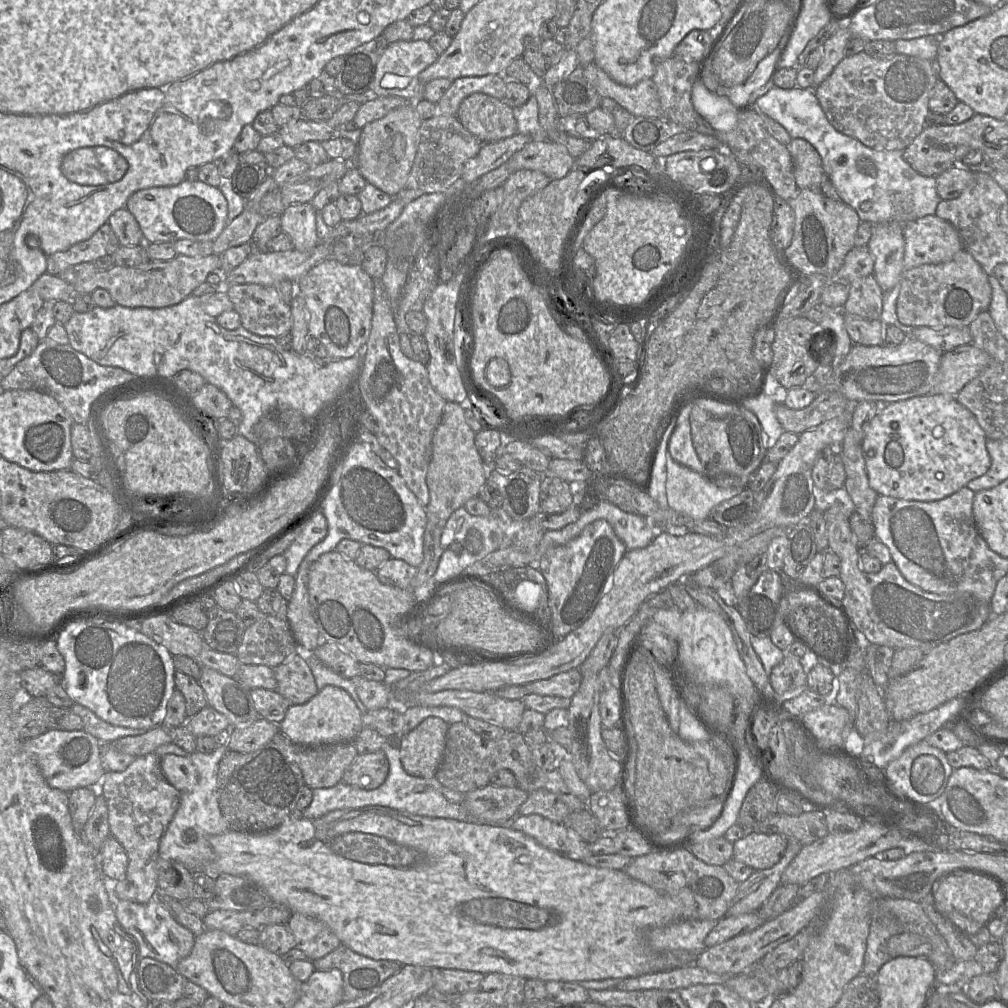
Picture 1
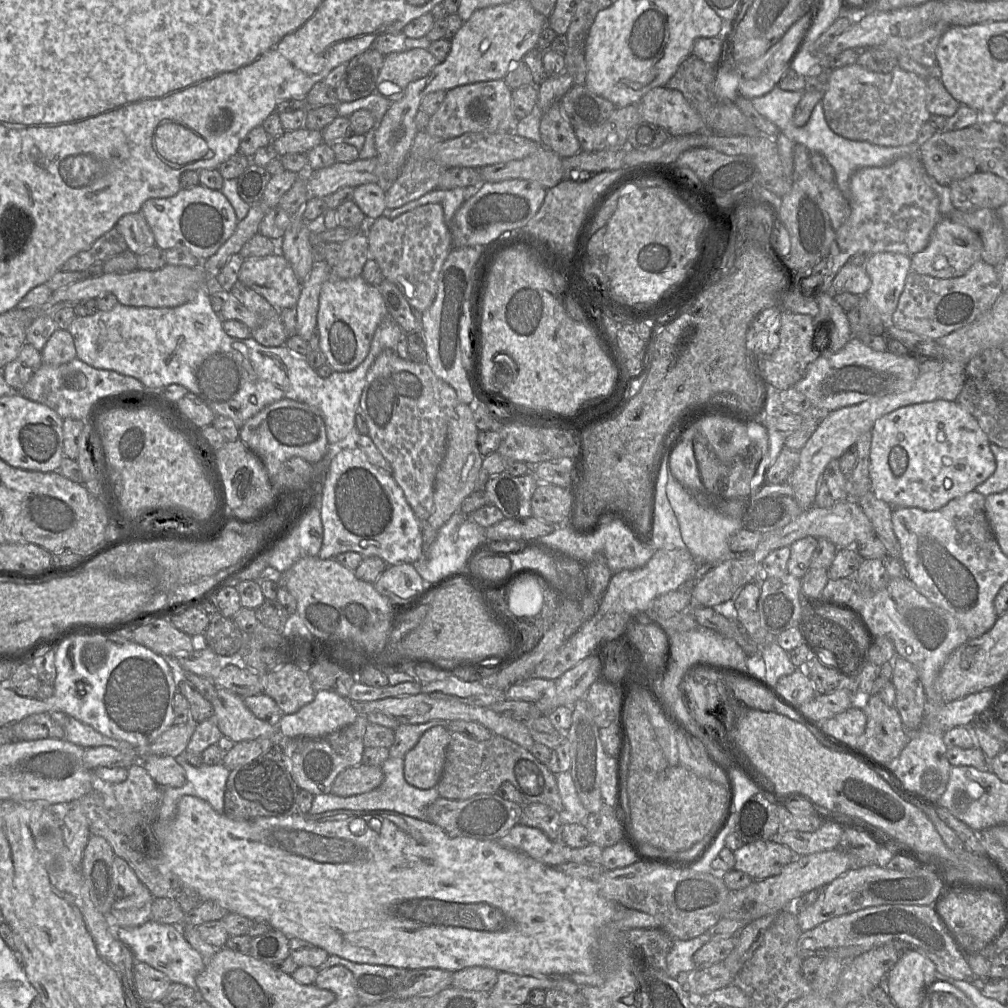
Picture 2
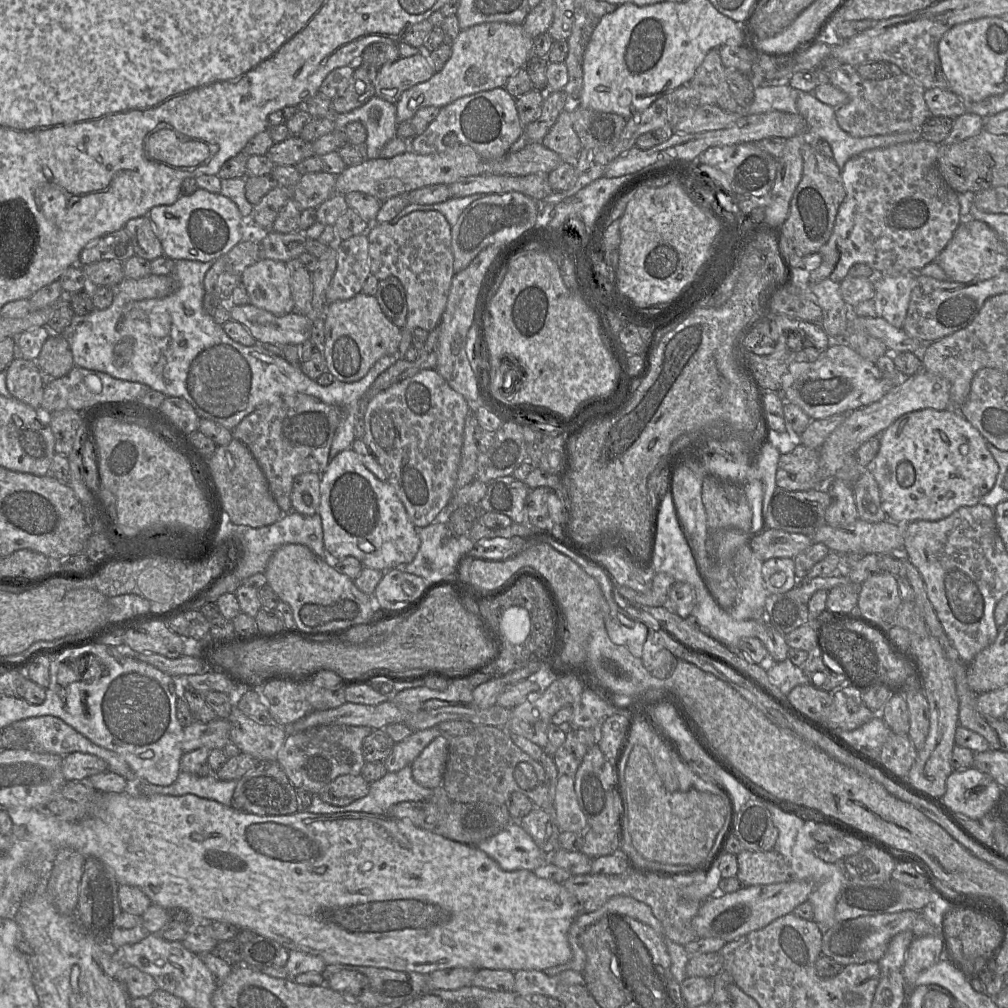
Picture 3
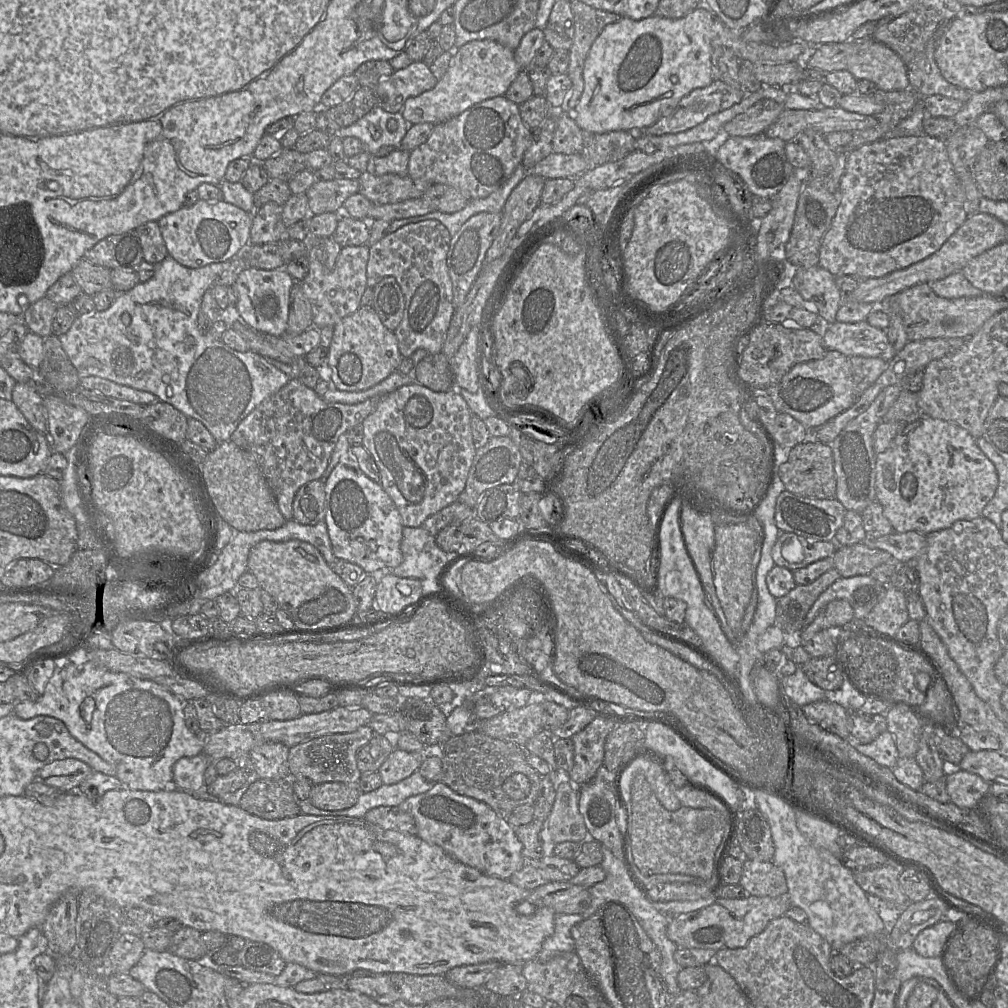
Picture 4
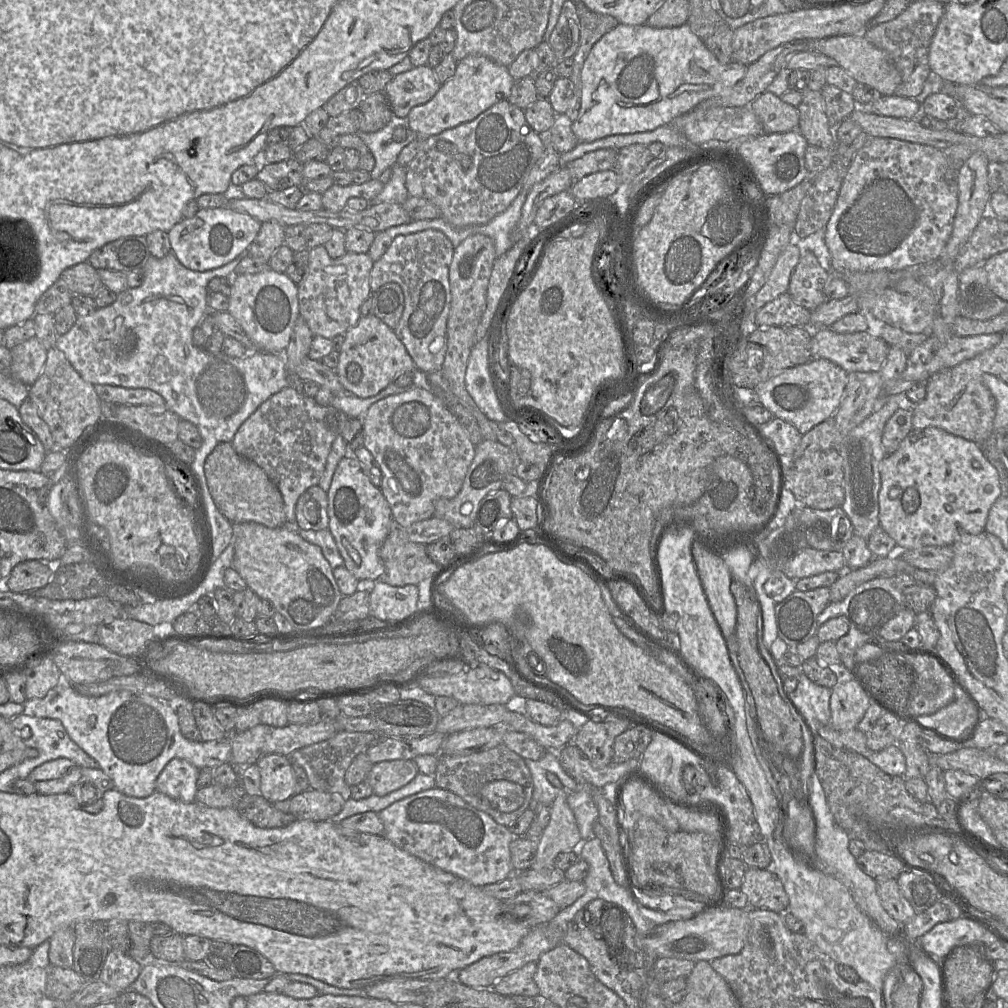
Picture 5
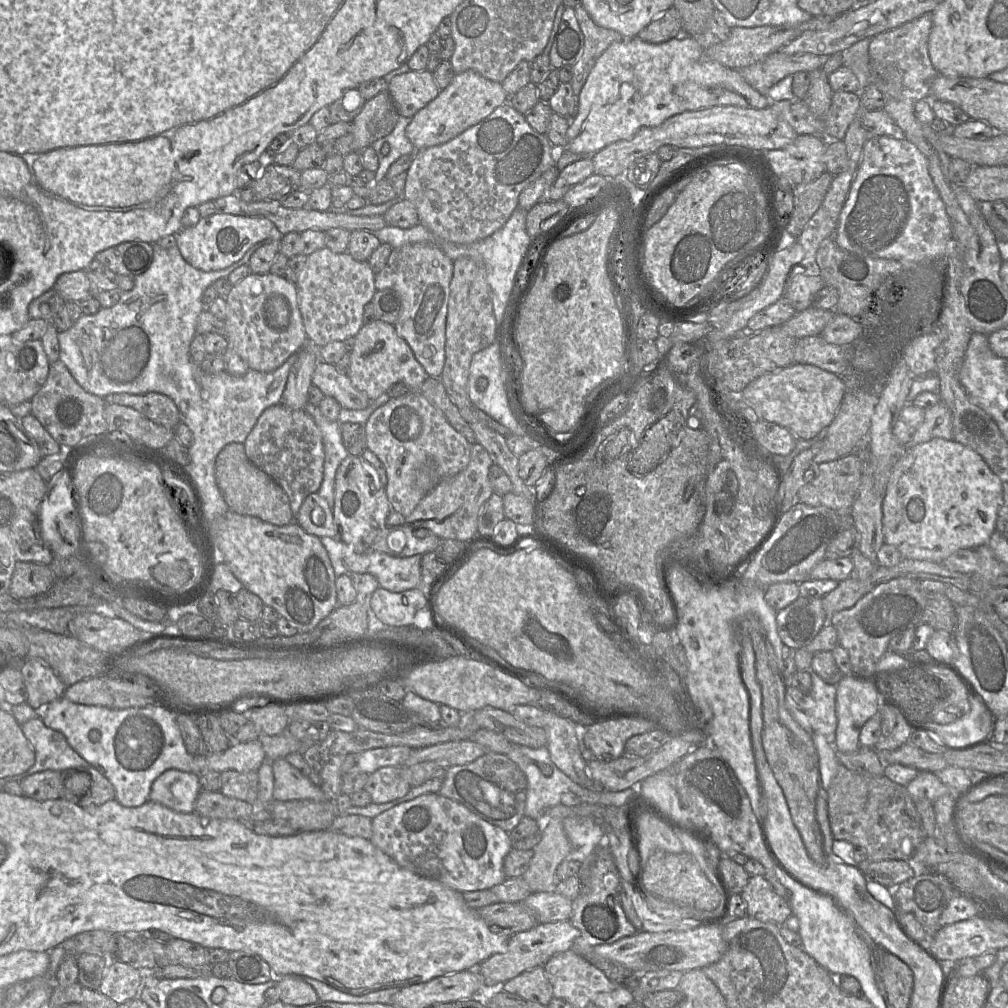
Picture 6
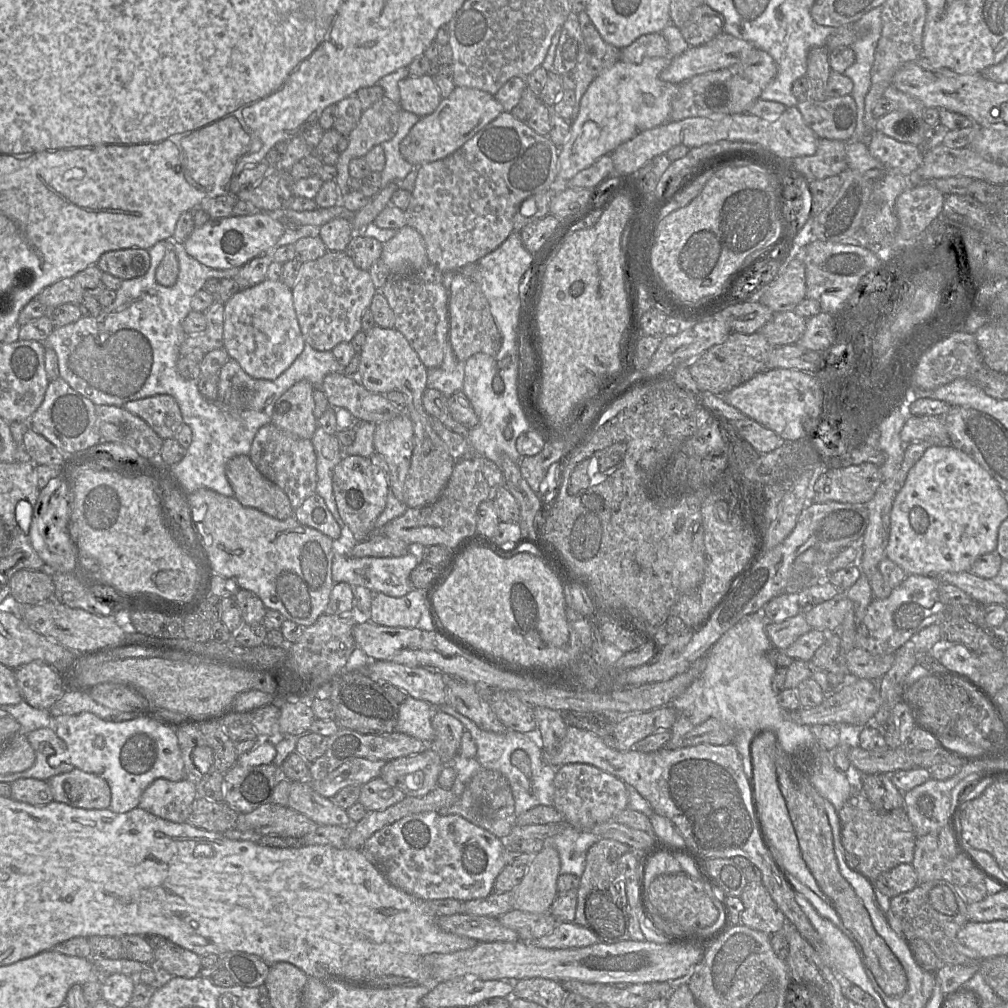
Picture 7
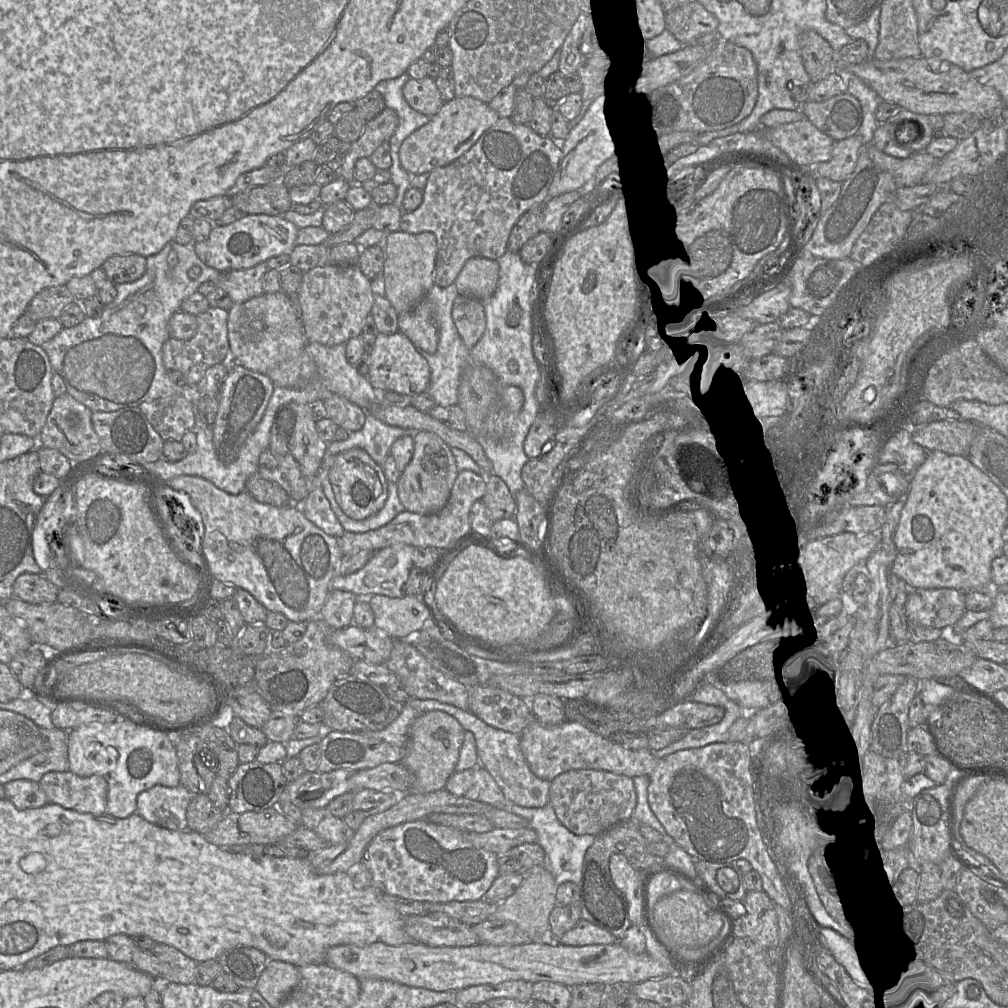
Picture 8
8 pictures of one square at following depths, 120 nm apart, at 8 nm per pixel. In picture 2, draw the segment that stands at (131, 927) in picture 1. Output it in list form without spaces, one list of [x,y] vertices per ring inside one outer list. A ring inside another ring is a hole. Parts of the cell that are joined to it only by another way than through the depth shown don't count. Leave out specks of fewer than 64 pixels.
[[[149,920],[141,926],[133,928],[113,925],[113,931],[118,939],[131,949],[136,962],[146,963],[159,970],[172,983],[183,984],[198,991],[196,977],[204,971],[206,963],[185,939],[179,925],[160,924]]]

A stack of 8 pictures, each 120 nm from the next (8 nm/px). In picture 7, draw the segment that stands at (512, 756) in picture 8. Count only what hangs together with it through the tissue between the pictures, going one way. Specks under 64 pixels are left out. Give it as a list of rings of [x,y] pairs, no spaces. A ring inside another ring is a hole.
[[[449,704],[434,707],[434,709],[441,710],[458,719],[474,739],[477,748],[476,760],[481,767],[497,771],[507,779],[514,798],[517,816],[536,806],[553,806],[554,777],[557,768],[544,762],[543,750],[535,735],[525,735],[515,731],[504,733],[485,731]]]

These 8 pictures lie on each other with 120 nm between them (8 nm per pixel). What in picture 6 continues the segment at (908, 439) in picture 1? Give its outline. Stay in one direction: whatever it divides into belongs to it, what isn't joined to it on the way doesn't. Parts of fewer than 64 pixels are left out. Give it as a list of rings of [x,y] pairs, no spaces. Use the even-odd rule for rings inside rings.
[[[934,438],[907,449],[893,468],[882,502],[884,543],[895,546],[905,559],[940,564],[960,549],[989,544],[1002,504],[1002,482],[980,454],[957,441]]]

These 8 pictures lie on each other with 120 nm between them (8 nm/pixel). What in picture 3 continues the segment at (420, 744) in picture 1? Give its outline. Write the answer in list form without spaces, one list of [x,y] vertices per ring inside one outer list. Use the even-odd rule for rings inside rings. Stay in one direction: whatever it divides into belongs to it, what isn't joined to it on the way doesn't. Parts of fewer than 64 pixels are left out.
[[[439,735],[411,763],[412,776],[419,785],[430,789],[442,786],[448,747],[449,740]]]

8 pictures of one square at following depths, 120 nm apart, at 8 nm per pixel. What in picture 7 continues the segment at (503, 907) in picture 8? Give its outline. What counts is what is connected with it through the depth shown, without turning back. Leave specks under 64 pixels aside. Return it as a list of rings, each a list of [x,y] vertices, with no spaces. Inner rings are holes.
[[[545,844],[528,864],[520,883],[510,891],[512,909],[533,914],[549,912],[557,896],[559,875],[558,852],[551,844]]]

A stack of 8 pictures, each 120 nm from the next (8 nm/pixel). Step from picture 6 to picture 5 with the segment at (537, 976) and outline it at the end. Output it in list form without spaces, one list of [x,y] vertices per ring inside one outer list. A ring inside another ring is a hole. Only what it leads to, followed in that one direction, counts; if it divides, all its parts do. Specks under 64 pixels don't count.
[[[528,963],[512,973],[500,978],[492,987],[495,993],[503,996],[539,997],[539,988],[534,980],[536,963]]]

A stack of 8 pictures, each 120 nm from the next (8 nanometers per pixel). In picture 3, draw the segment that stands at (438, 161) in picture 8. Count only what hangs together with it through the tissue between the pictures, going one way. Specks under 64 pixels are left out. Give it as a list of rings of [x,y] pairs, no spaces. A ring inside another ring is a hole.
[[[488,22],[461,30],[451,45],[451,56],[444,67],[429,80],[402,93],[395,105],[398,124],[411,120],[420,108],[442,108],[461,97],[505,87],[508,79],[533,56],[533,44],[534,39],[518,24]]]

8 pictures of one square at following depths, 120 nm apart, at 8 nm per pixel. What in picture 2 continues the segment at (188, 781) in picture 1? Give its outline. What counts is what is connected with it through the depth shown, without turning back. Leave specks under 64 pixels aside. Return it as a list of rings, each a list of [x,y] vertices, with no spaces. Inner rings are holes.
[[[146,756],[140,763],[160,787],[182,787],[186,783],[184,768],[171,756]]]

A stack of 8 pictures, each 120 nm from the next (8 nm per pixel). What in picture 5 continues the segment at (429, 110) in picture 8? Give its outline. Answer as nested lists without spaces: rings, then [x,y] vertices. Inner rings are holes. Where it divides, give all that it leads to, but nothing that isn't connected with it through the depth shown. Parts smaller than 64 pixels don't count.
[[[413,66],[410,70],[393,76],[384,93],[392,114],[407,117],[413,107],[429,101],[440,85],[432,67]]]

